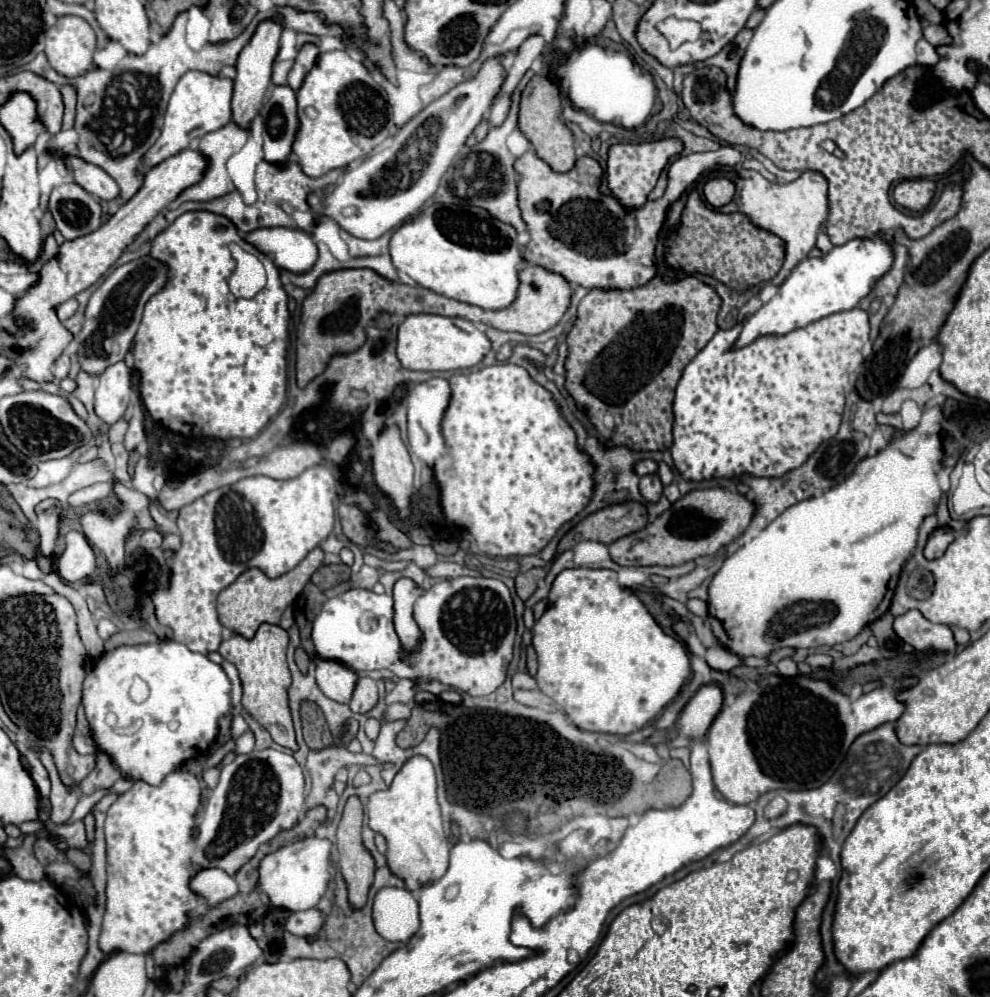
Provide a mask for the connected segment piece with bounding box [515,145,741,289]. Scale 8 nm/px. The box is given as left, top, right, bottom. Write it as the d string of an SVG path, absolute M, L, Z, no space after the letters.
M721 145L717 151L707 153L691 153L677 159L677 169L669 169L669 187L665 195L657 201L647 201L639 209L625 209L613 195L605 197L599 191L603 169L597 161L591 157L579 157L575 167L567 173L555 173L543 159L537 157L537 153L529 151L521 155L515 161L515 171L521 175L519 179L519 203L521 213L527 223L527 229L531 233L531 251L523 251L525 259L541 265L549 271L557 271L559 275L565 275L569 283L581 285L587 289L601 289L601 287L613 287L613 289L633 289L645 285L649 279L657 275L657 237L663 229L667 209L671 203L675 203L683 191L709 167L715 165L737 165L741 161L741 153L731 145Z

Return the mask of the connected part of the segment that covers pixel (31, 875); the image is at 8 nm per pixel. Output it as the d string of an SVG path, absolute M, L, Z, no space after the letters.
M25 835L21 847L5 851L3 855L11 861L13 873L17 877L27 881L41 881L45 877L45 869L33 855L33 843L35 843L35 835Z

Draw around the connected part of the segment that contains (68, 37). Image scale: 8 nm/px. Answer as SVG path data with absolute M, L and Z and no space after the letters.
M67 15L47 31L45 55L49 59L49 65L59 75L71 79L85 75L95 67L93 63L95 47L97 37L91 25L81 17Z

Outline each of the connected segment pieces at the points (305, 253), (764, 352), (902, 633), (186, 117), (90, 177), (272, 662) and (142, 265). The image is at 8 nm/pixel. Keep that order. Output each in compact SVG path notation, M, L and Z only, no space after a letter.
M261 227L243 237L247 243L257 247L263 255L271 257L271 261L285 271L291 273L307 273L319 253L309 231L289 229L289 227Z
M859 307L825 317L787 335L763 335L735 349L733 345L743 323L745 321L731 329L719 329L683 369L677 383L671 453L677 471L687 481L733 477L741 473L781 477L801 467L825 439L831 439L839 431L845 409L845 389L849 387L851 373L863 363L861 349L869 341L869 315Z
M907 611L905 615L895 617L893 623L895 633L909 645L913 645L917 651L923 649L935 649L935 651L955 651L955 639L947 625L931 623L925 619L919 611Z
M187 71L179 79L179 83L171 95L161 137L149 149L149 153L145 155L145 161L149 165L157 165L163 159L187 149L195 137L203 137L205 133L211 133L211 131L225 127L233 119L231 95L233 95L233 81L231 79L209 75L203 71Z
M75 155L69 157L67 161L69 171L75 177L75 183L81 185L87 193L91 193L97 199L103 201L111 201L119 195L119 187L115 183L113 177L109 177L103 169L99 169L97 165L91 163L81 163L81 159L77 159Z
M263 623L253 635L253 639L245 639L243 635L235 633L229 639L221 641L219 653L223 659L231 661L239 671L243 685L243 707L271 733L275 743L295 751L297 749L295 731L287 705L287 689L291 685L291 673L285 661L287 643L289 643L289 635L285 629L281 629L279 625Z
M145 255L117 267L99 285L99 289L89 299L83 329L77 335L77 359L81 369L97 377L101 375L101 371L105 371L105 367L125 357L141 323L145 303L155 293L159 293L165 287L165 283L167 283L167 265L151 255Z

